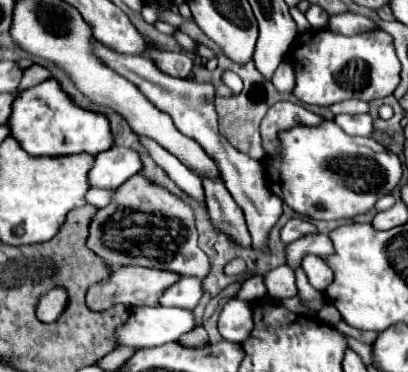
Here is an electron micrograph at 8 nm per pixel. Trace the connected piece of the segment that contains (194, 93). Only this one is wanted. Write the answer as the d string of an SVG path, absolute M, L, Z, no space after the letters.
M92 40L92 54L104 66L112 68L116 74L126 76L130 82L134 82L134 86L138 86L144 92L144 96L158 110L166 112L172 118L174 126L182 134L186 134L188 138L196 140L202 146L202 150L206 150L206 154L210 154L210 158L214 158L214 164L218 166L220 176L222 176L228 192L234 196L236 204L244 210L254 248L256 250L266 250L268 232L278 222L278 218L282 216L282 200L278 196L274 196L266 188L262 164L258 160L242 154L240 150L230 146L230 142L226 142L226 138L220 136L218 120L216 120L216 112L214 112L214 96L216 96L214 84L210 84L210 82L196 82L196 80L176 80L176 78L166 76L160 70L156 70L156 66L152 66L152 62L148 58L118 54L118 52L98 44L96 40Z

